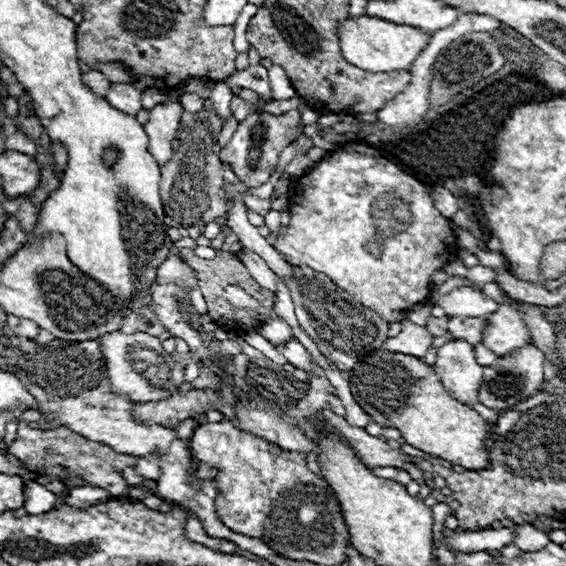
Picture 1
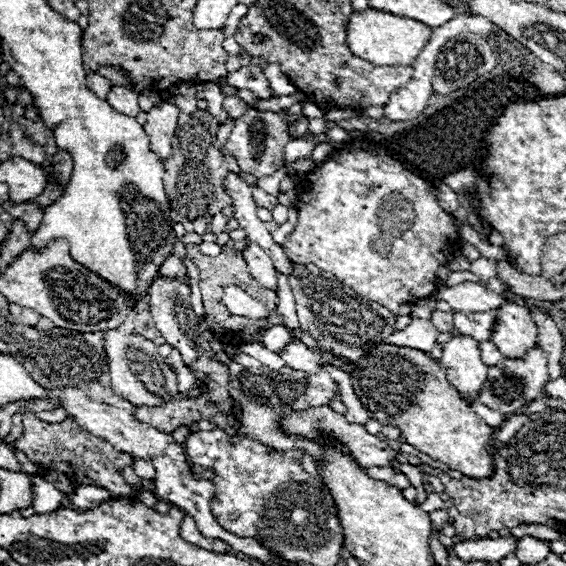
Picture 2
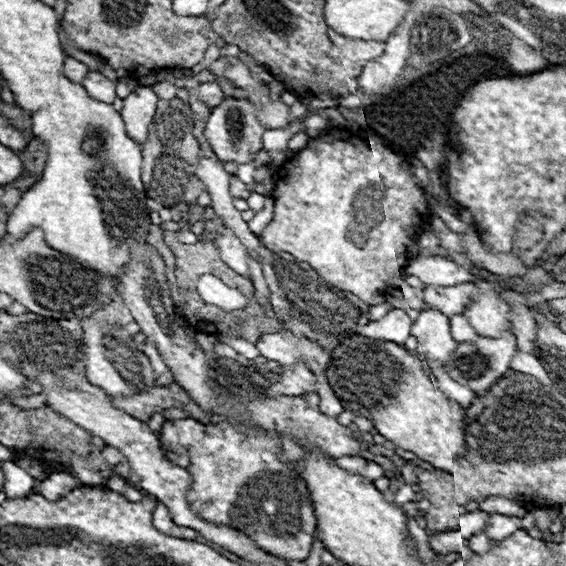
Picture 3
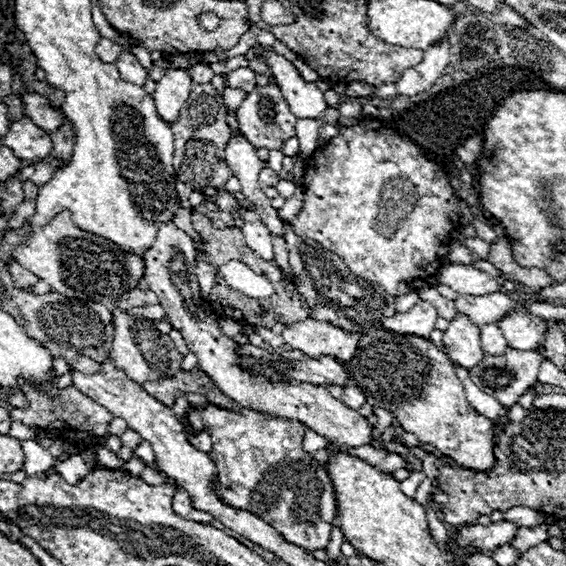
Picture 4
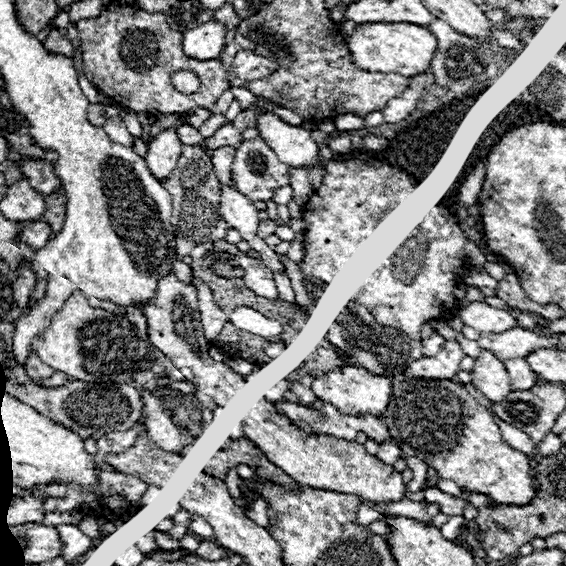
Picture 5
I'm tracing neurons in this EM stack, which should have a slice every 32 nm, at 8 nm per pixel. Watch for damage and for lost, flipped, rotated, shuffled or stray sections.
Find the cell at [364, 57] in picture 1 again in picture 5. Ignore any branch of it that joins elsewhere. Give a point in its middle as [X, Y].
[407, 48]

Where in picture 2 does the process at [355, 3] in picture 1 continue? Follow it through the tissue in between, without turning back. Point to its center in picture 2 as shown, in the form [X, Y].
[361, 1]

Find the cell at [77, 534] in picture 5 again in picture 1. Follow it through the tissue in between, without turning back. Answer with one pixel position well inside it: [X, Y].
[39, 501]

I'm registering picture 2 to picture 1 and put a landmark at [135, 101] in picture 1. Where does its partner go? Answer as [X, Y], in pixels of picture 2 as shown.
[134, 104]

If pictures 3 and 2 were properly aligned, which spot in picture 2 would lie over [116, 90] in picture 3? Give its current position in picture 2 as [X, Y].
[138, 103]

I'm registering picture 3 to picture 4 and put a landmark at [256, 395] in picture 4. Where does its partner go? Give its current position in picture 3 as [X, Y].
[234, 409]

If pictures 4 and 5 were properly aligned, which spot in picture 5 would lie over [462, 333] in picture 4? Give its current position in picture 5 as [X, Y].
[488, 371]

